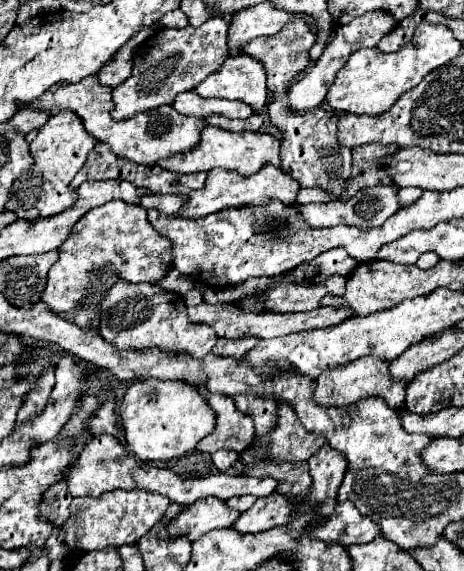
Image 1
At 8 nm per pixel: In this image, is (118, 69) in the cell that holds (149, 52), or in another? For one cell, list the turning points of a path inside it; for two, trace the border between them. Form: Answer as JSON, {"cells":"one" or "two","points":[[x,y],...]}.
{"cells":"two","points":[[113,90],[124,84],[124,81],[129,80],[133,75],[133,56],[137,48],[157,30]]}

